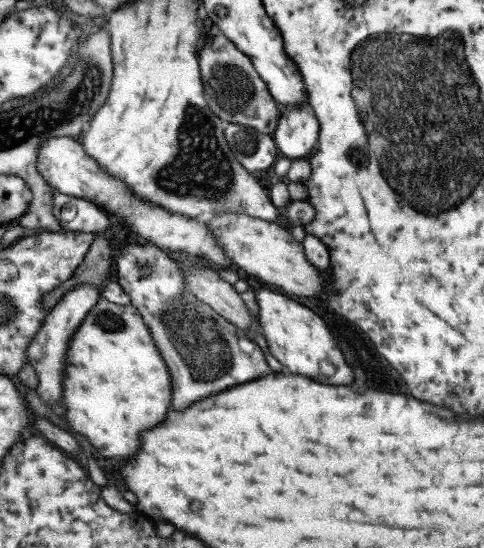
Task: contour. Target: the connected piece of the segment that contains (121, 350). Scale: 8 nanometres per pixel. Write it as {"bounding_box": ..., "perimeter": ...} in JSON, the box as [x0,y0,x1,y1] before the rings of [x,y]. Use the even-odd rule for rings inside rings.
{"bounding_box":[62,297,171,458],"perimeter":[[[99,297],[99,300],[95,303],[95,306],[91,307],[91,310],[87,312],[87,316],[83,319],[83,322],[79,325],[79,328],[76,328],[76,331],[73,333],[73,338],[69,342],[67,347],[67,362],[64,363],[64,376],[66,376],[62,382],[63,392],[63,408],[67,410],[65,412],[65,418],[71,426],[71,430],[83,434],[91,446],[97,448],[97,452],[101,456],[109,456],[109,458],[127,458],[127,456],[133,456],[135,450],[139,448],[139,432],[147,430],[147,428],[153,428],[155,424],[163,422],[165,420],[165,414],[169,410],[169,400],[171,400],[171,375],[170,370],[167,368],[166,362],[163,360],[161,351],[159,351],[158,346],[155,346],[154,339],[151,336],[150,330],[147,328],[146,322],[143,322],[141,315],[138,313],[138,310],[131,304],[123,306],[120,304],[115,304],[114,302],[109,302],[106,298]]]}

